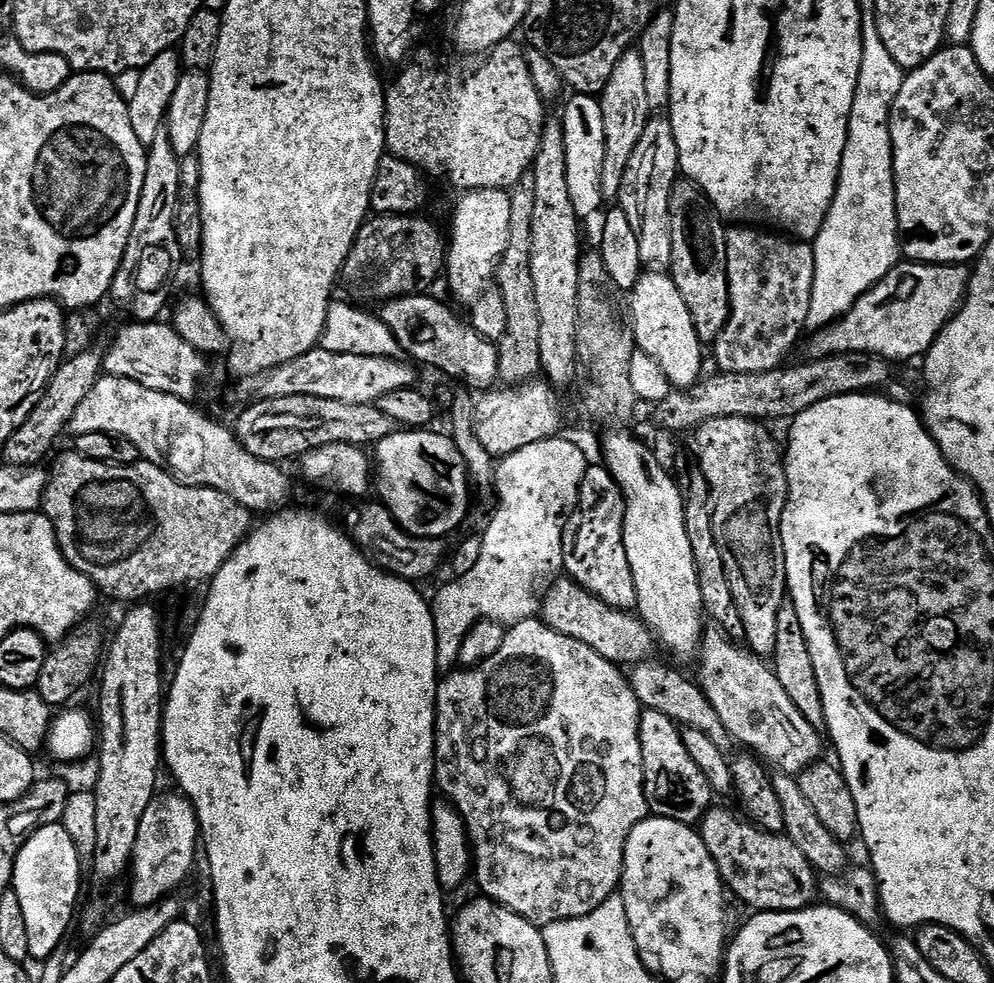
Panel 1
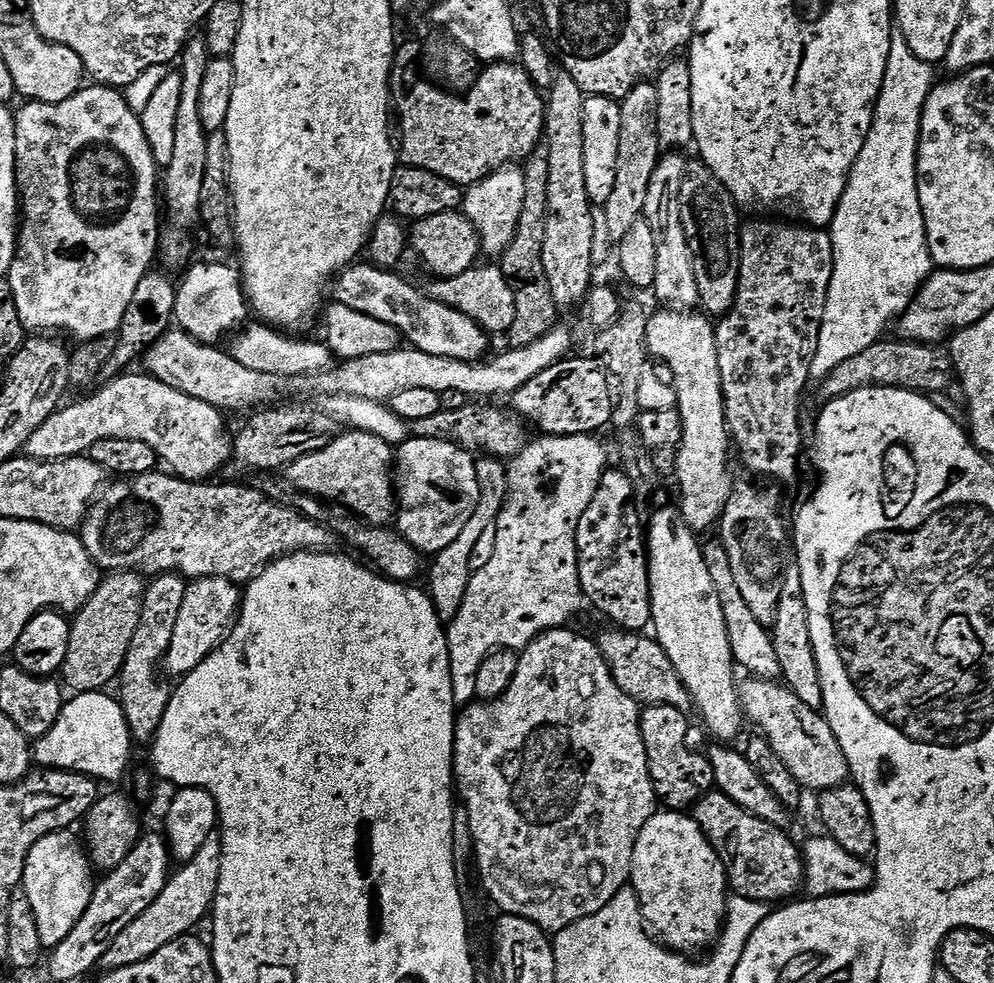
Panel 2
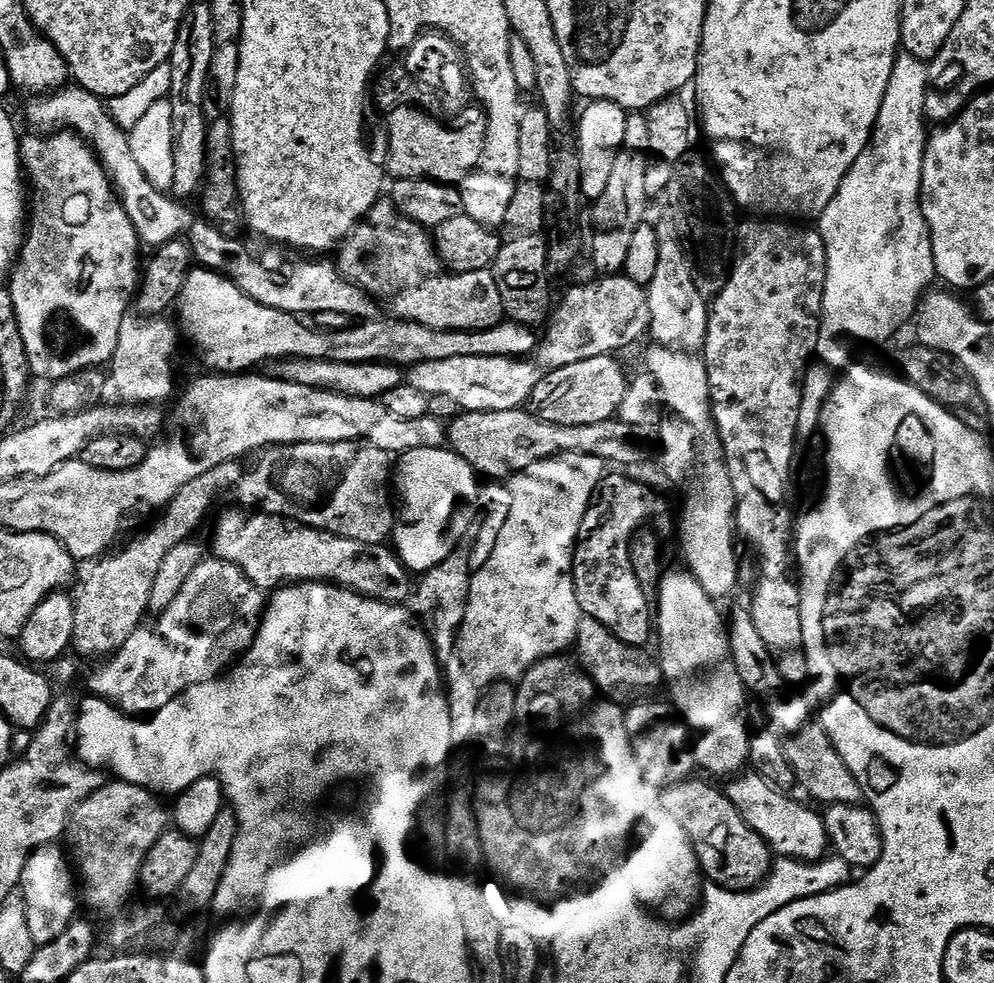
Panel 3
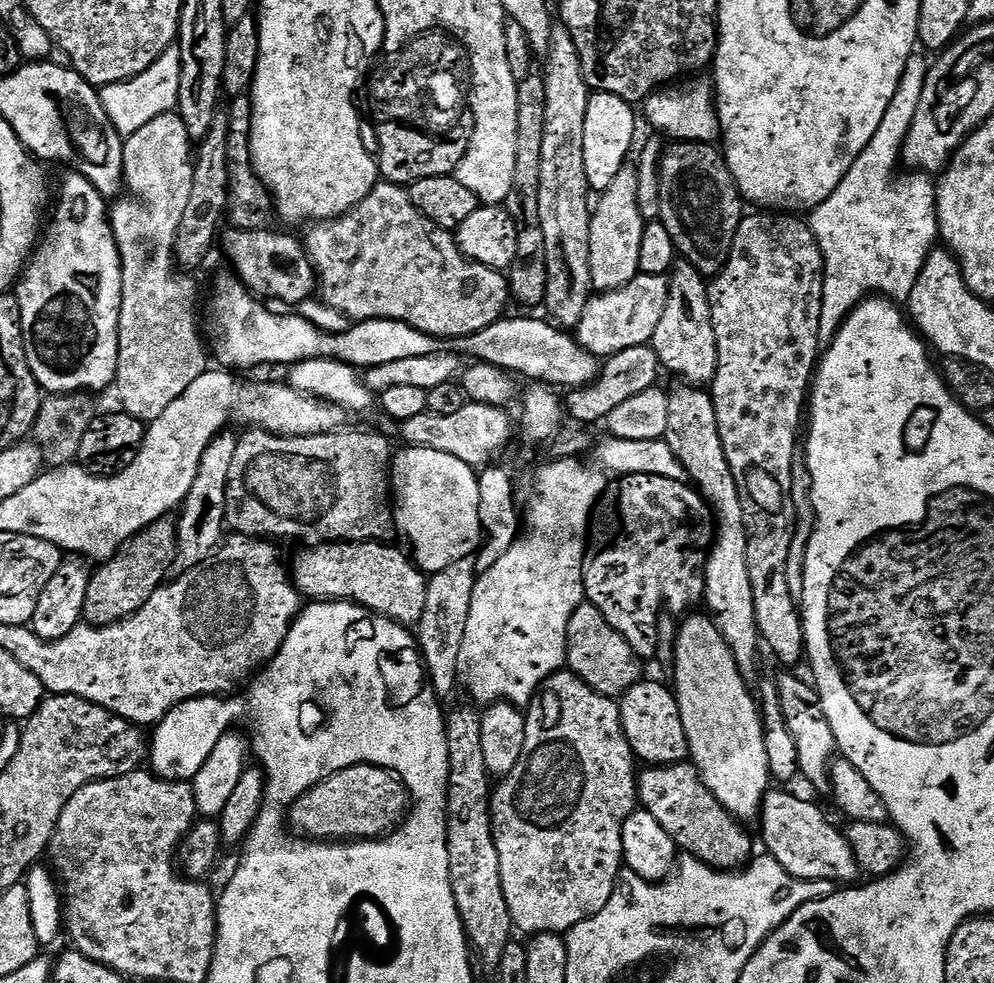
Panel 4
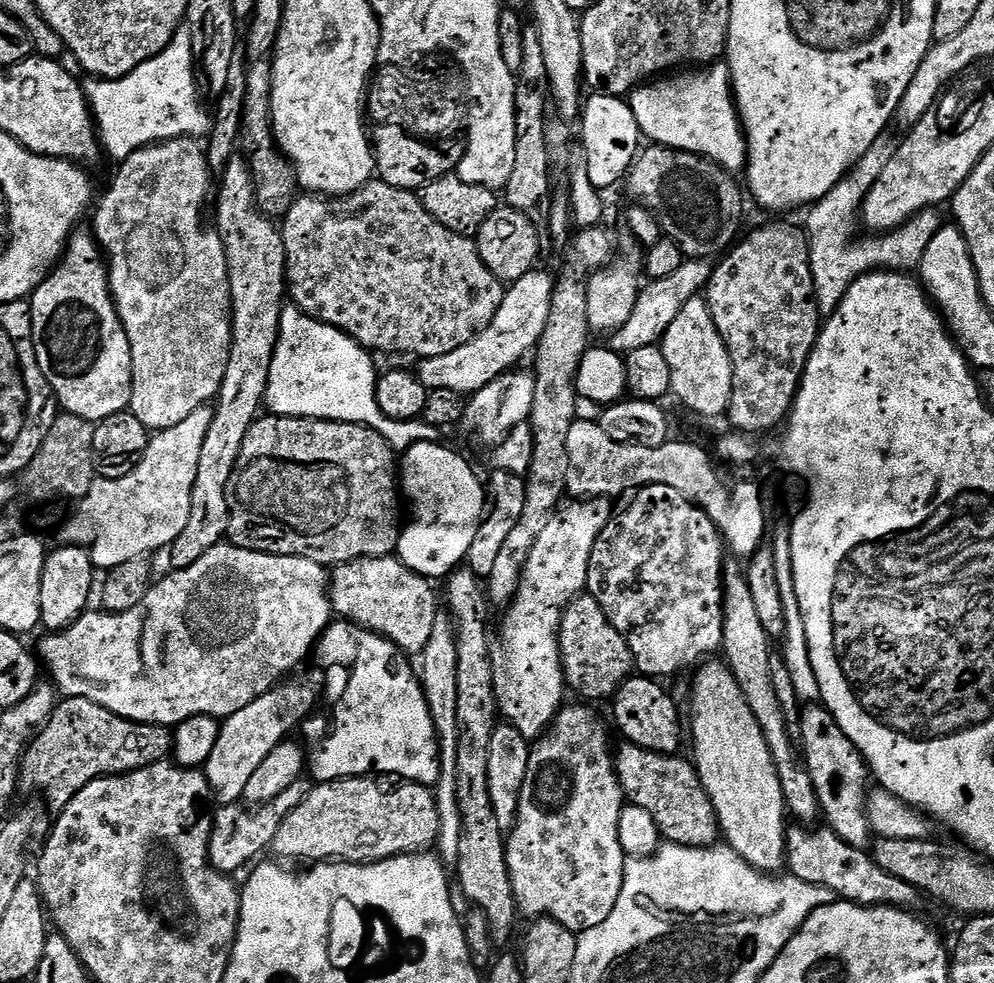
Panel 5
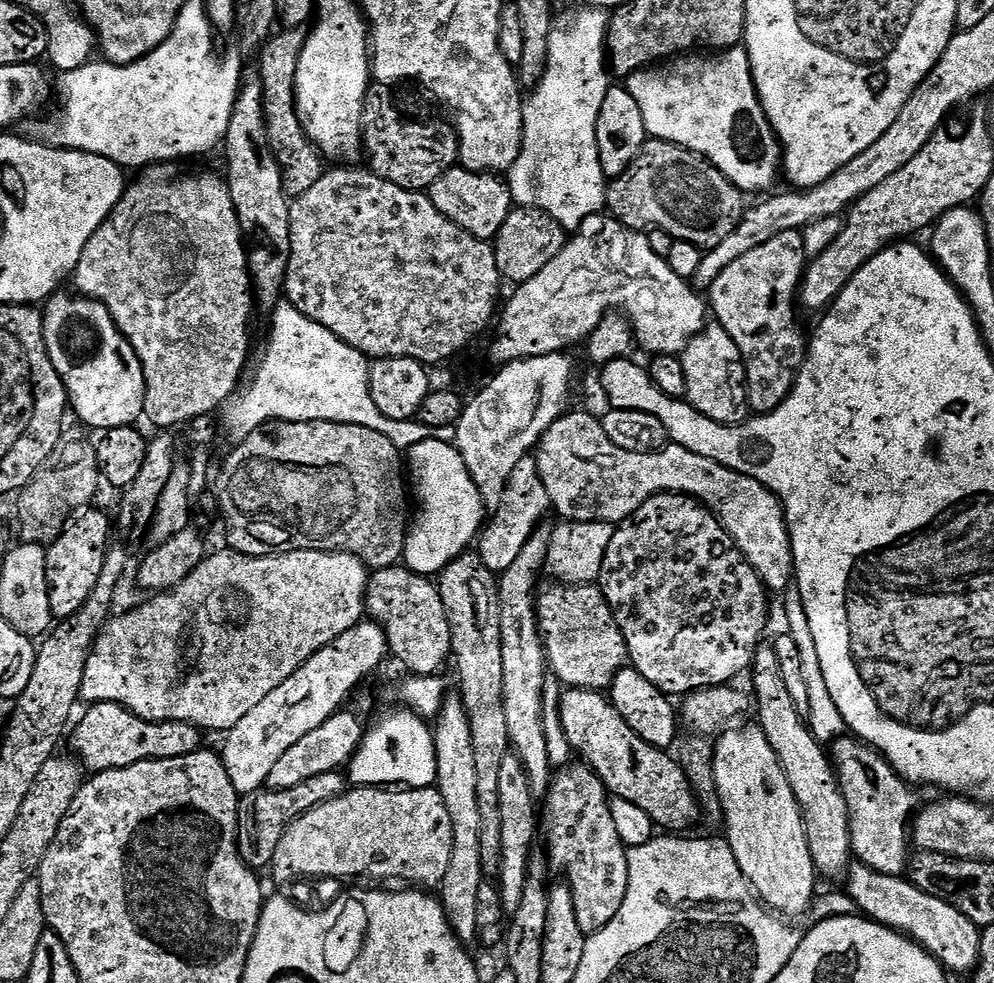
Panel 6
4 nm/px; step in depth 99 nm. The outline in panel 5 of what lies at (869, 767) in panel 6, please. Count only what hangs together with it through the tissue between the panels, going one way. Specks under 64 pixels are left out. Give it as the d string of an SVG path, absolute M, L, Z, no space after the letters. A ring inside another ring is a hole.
M812 706L807 710L801 711L800 714L798 740L802 745L804 765L808 767L814 790L818 794L823 819L828 819L827 827L843 842L852 847L865 849L872 836L867 814L867 795L870 790L868 764L864 761L858 746L854 746L854 742L846 738L842 726L838 726L838 722L827 708Z

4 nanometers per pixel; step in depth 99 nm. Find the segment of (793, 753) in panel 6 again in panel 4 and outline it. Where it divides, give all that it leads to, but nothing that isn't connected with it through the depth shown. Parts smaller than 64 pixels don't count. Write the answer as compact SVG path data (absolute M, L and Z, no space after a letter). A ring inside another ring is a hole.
M698 386L679 387L671 389L668 398L670 422L666 441L685 468L687 479L703 496L714 517L714 539L704 561L703 603L708 604L707 615L718 626L726 646L730 646L738 670L745 680L752 682L756 676L756 659L762 653L762 641L758 622L754 618L754 589L750 586L750 573L746 567L746 546L750 533L744 523L740 486L722 450L711 395Z

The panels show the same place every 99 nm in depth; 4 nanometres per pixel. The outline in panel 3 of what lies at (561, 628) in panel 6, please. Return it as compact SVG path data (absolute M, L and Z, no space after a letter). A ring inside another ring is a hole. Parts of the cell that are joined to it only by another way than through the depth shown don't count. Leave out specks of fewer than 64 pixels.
M584 616L578 626L574 652L580 655L579 663L583 665L593 684L607 699L617 702L635 701L647 697L656 687L661 687L662 673L660 665L644 653L643 647L622 642L602 622Z

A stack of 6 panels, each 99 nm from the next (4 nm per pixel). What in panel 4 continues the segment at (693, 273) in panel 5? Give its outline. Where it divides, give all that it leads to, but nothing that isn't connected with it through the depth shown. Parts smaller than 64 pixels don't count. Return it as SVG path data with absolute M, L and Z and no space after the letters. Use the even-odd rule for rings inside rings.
M668 276L636 277L627 288L605 292L591 297L582 314L581 322L574 329L580 347L597 358L609 358L631 347L651 345L652 336L662 322L662 314L668 301Z

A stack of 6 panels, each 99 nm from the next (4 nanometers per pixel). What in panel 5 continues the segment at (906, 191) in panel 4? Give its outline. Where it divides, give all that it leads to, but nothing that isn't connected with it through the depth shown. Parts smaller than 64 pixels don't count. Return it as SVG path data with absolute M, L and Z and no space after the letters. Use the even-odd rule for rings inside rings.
M878 142L857 162L856 167L845 175L843 180L818 201L811 205L806 223L808 249L810 250L810 266L816 287L816 304L821 313L831 314L842 302L848 292L848 287L860 276L877 270L891 270L893 272L907 273L909 270L919 269L922 254L926 254L926 246L930 246L930 238L938 234L942 227L939 211L928 208L912 216L900 228L892 232L873 235L872 240L852 240L852 235L858 228L860 209L864 207L866 194L878 182L878 174L886 170L886 162L890 162L894 151L890 143Z

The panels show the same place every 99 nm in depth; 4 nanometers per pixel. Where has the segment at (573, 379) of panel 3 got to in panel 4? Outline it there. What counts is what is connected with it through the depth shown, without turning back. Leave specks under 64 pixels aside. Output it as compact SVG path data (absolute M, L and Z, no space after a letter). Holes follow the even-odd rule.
M651 345L631 347L609 357L603 365L602 371L596 381L585 388L571 391L565 399L567 415L578 421L575 423L592 426L594 422L603 423L610 412L629 398L647 392L657 385L658 374L661 373L660 359Z

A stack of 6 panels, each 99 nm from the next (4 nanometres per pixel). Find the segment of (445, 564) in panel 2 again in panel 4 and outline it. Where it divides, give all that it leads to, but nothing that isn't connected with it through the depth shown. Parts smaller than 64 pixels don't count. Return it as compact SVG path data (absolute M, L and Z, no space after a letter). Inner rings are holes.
M471 555L446 566L446 570L431 573L428 581L426 610L414 635L424 657L427 683L440 698L450 695L460 684L458 654L462 651L462 638L466 638L466 618L470 618L470 598L474 598L477 575L476 557Z

